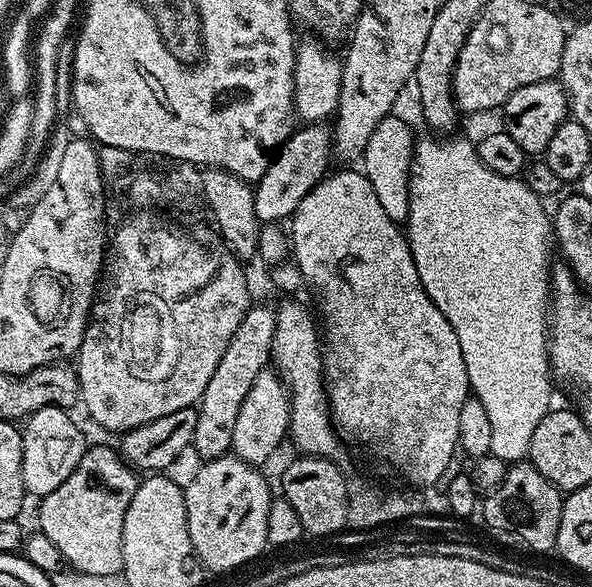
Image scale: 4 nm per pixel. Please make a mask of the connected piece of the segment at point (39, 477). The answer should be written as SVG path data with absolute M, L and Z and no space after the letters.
M49 405L25 418L22 429L22 478L31 498L41 499L56 491L56 487L60 487L60 483L76 471L76 463L80 463L86 453L88 440L70 416L67 410Z

